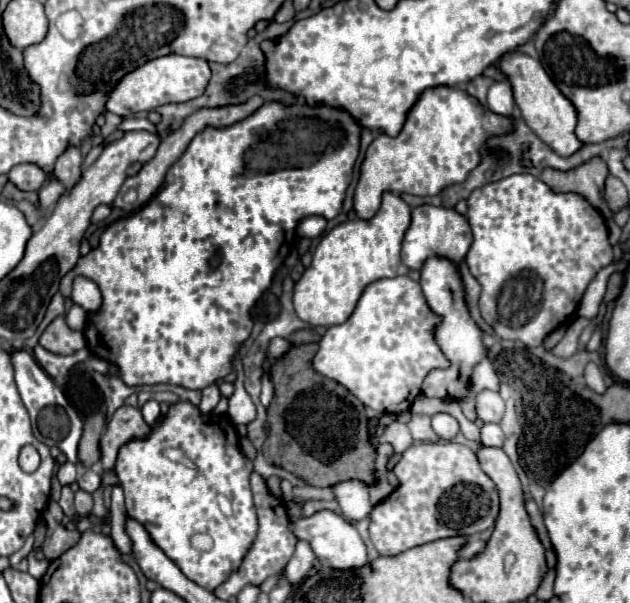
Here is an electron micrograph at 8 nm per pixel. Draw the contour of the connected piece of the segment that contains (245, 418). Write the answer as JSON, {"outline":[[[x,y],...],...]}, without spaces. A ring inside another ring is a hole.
{"outline":[[[241,377],[235,381],[235,393],[229,399],[229,411],[227,413],[229,413],[229,417],[233,419],[235,425],[247,425],[257,417],[255,405],[253,405],[251,397],[247,395],[247,391],[243,389]]]}

